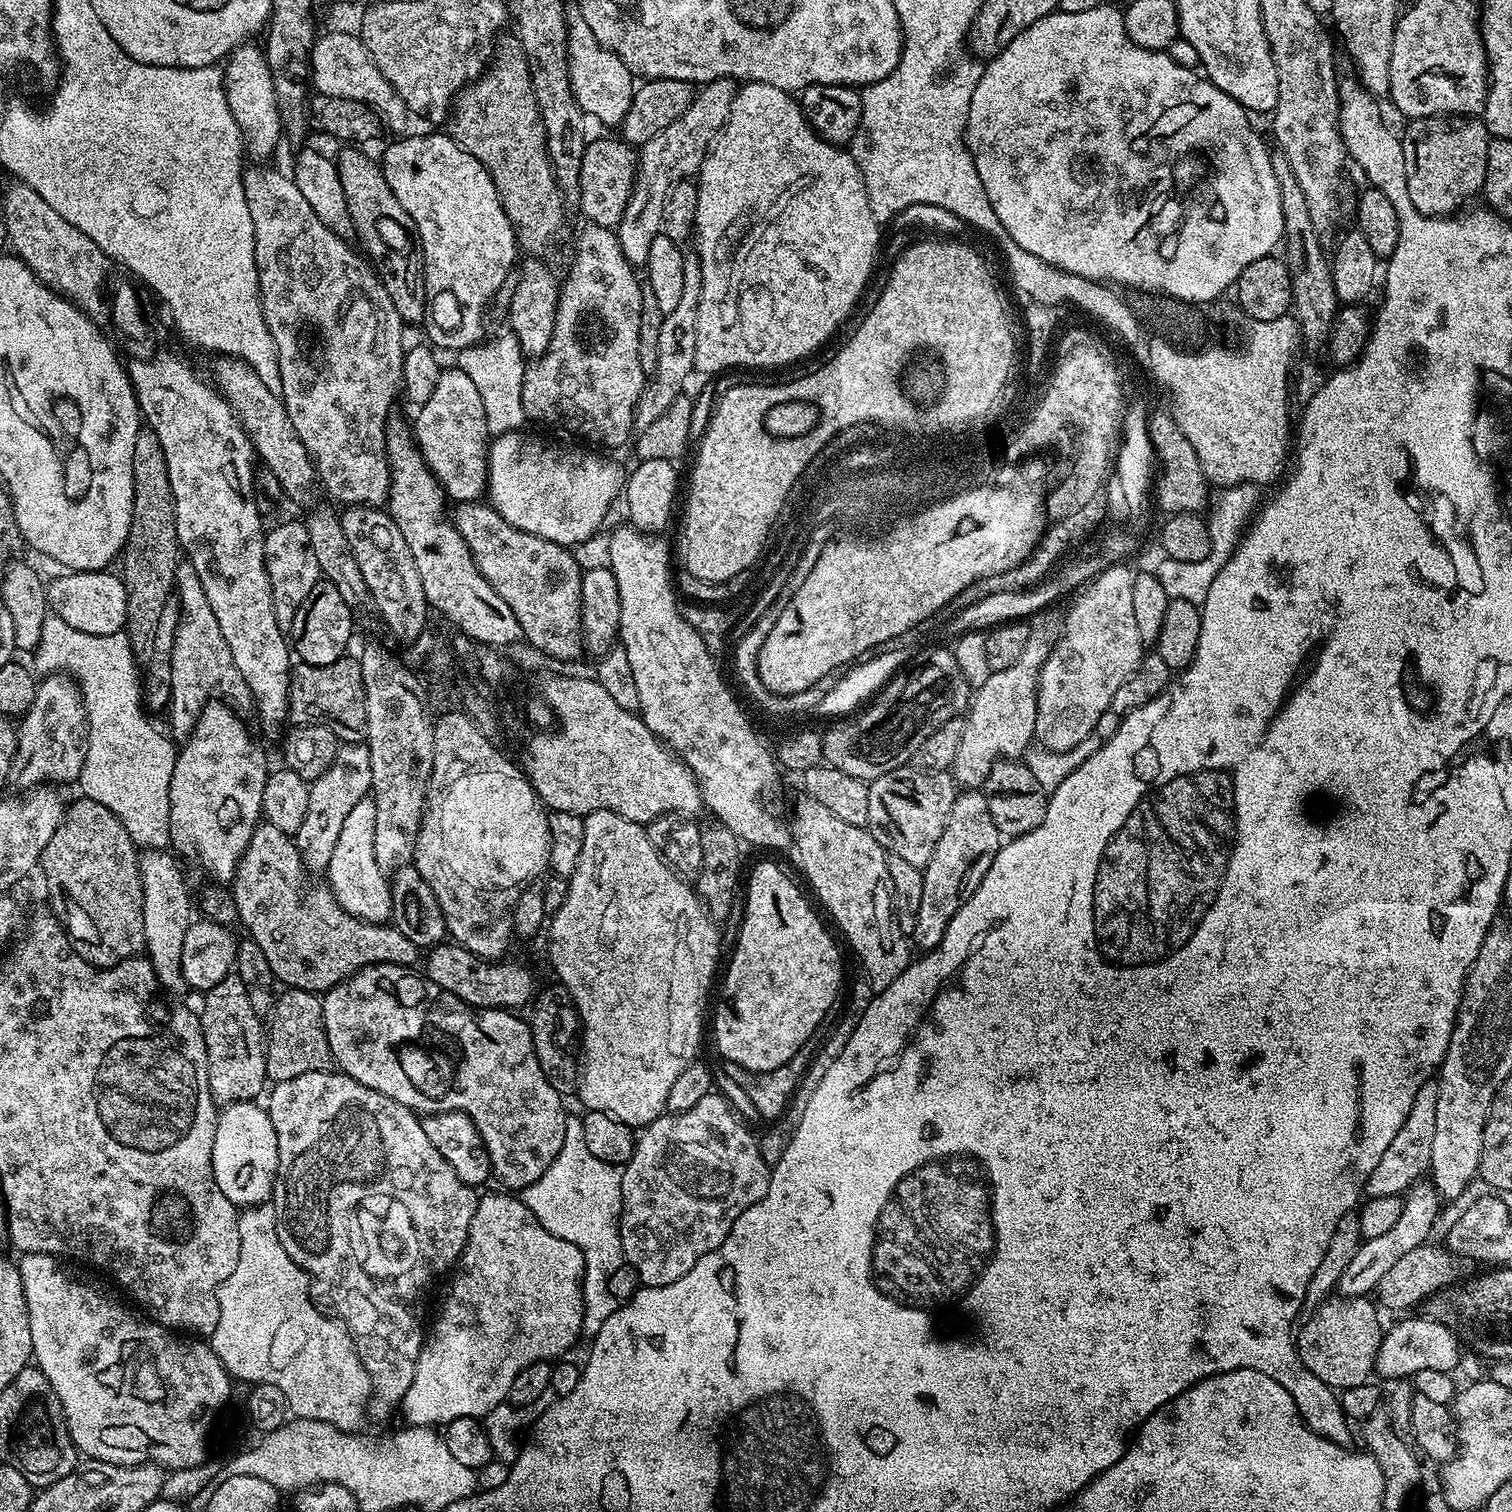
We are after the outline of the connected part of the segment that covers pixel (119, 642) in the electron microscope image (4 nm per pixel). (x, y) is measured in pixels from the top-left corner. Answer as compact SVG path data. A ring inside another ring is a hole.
M49 614L42 622L42 638L36 647L34 659L36 659L34 668L37 673L67 674L71 679L75 680L76 687L80 689L80 697L84 699L84 709L88 715L88 749L86 750L86 762L82 766L80 779L78 781L78 787L84 791L81 793L83 793L87 799L93 800L94 802L102 802L102 806L106 806L106 810L110 810L114 815L116 815L116 817L118 817L118 819L120 819L126 826L126 830L132 835L132 840L136 845L147 846L152 850L167 849L170 844L168 839L168 791L170 790L170 778L174 774L178 748L167 735L164 737L163 734L147 720L149 717L146 715L145 709L142 707L142 688L138 683L138 664L136 668L136 660L138 660L138 656L137 653L133 652L132 643L128 640L127 635L125 635L123 631L112 633L109 636L83 633L82 630L76 630L73 626L68 626L62 618Z

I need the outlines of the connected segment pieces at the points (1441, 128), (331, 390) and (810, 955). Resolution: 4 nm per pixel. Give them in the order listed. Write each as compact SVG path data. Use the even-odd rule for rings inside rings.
M1427 116L1417 120L1408 120L1408 129L1404 132L1404 156L1402 155L1402 171L1408 200L1423 216L1453 215L1461 206L1467 205L1472 195L1479 193L1486 178L1486 150L1490 139L1487 124L1483 119L1474 116Z
M252 166L244 172L244 193L250 206L250 214L254 218L254 250L256 251L256 269L260 275L260 301L264 311L264 321L274 338L276 347L276 361L282 378L282 397L285 408L288 409L290 422L294 422L294 430L298 438L306 446L308 455L315 467L319 483L337 500L340 506L363 506L365 508L380 508L388 499L388 483L392 480L392 473L388 467L388 455L384 453L384 434L388 430L388 421L392 408L392 399L396 396L396 388L401 387L404 375L404 319L394 310L394 302L390 302L390 294L386 294L379 275L368 269L368 264L351 248L345 237L339 236L333 228L326 226L318 214L310 207L310 202L302 198L302 190L298 190L296 181L291 175L275 172L268 166Z
M760 864L752 873L746 876L746 892L748 897L743 897L744 921L740 924L740 937L736 940L736 949L732 952L732 961L728 964L728 973L724 976L724 1001L716 1008L716 1021L711 1021L710 1032L716 1035L716 1048L725 1056L728 1064L737 1064L751 1072L769 1072L794 1058L805 1044L813 1039L816 1027L824 1020L824 1015L832 1008L832 1003L836 1000L836 991L840 988L840 952L836 949L836 944L832 941L830 933L824 929L822 921L816 917L814 909L808 905L806 897L800 893L800 888L779 868L776 864Z

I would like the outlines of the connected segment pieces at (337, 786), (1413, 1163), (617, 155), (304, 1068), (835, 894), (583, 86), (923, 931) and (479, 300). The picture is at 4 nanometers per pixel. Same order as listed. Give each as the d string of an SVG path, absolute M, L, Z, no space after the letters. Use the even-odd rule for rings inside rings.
M367 743L344 744L330 768L321 777L311 781L306 822L302 822L294 834L294 843L300 849L300 860L309 873L327 873L330 858L334 858L334 846L338 842L342 822L346 822L346 814L350 814L350 810L354 810L354 806L358 806L358 802L371 792L372 775Z
M1431 1079L1421 1086L1418 1094L1414 1094L1414 1104L1410 1106L1410 1112L1406 1114L1402 1128L1398 1130L1398 1134L1394 1134L1394 1142L1386 1146L1381 1161L1378 1162L1365 1184L1365 1193L1369 1197L1401 1195L1429 1171L1430 1149L1434 1147L1434 1121L1438 1118L1439 1093L1439 1083Z
M623 139L592 140L584 145L583 166L580 167L580 208L596 226L619 225L628 200L632 197L632 185L636 183L638 152Z
M288 988L275 997L270 1015L272 1029L266 1032L266 1070L268 1080L279 1082L298 1078L307 1072L326 1072L333 1067L332 1051L326 1038L324 1001L317 993L301 988Z
M801 795L796 804L796 828L791 829L791 839L800 855L800 868L816 891L824 908L836 919L846 939L864 963L866 979L873 989L890 986L908 969L909 937L900 928L898 913L894 907L890 880L889 853L878 843L867 828L850 826L826 810L808 795Z
M579 14L568 17L568 69L574 94L581 113L585 117L593 116L604 124L623 125L626 114L632 106L634 91L634 73L626 62L612 52L607 46L600 44L594 36L594 30Z
M964 790L959 793L950 810L946 830L934 846L930 862L922 869L924 885L922 886L922 906L918 906L916 925L910 934L920 950L937 948L948 929L948 923L958 914L961 906L982 886L982 878L990 870L1002 847L1002 837L998 826L990 818L988 798L980 790Z
M432 130L429 136L405 135L396 138L384 152L382 167L384 177L402 210L410 214L416 227L415 235L420 236L418 251L424 255L422 271L426 298L428 299L427 319L440 332L452 332L453 349L470 348L481 343L484 332L484 307L504 288L504 279L512 272L512 263L518 253L516 229L512 227L500 195L496 193L490 174L474 158L456 143L451 135L443 136L440 130Z

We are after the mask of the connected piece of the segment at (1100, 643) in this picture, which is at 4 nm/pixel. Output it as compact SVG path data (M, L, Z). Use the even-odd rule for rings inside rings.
M1106 569L1091 581L1075 597L1072 609L1064 620L1064 633L1060 641L1051 645L1044 657L1044 665L1036 677L1036 732L1035 739L1050 753L1078 746L1088 735L1094 733L1102 714L1112 708L1112 700L1118 694L1118 686L1126 682L1140 669L1146 655L1146 646L1138 638L1138 625L1134 619L1134 590L1132 577L1124 572L1110 572Z

